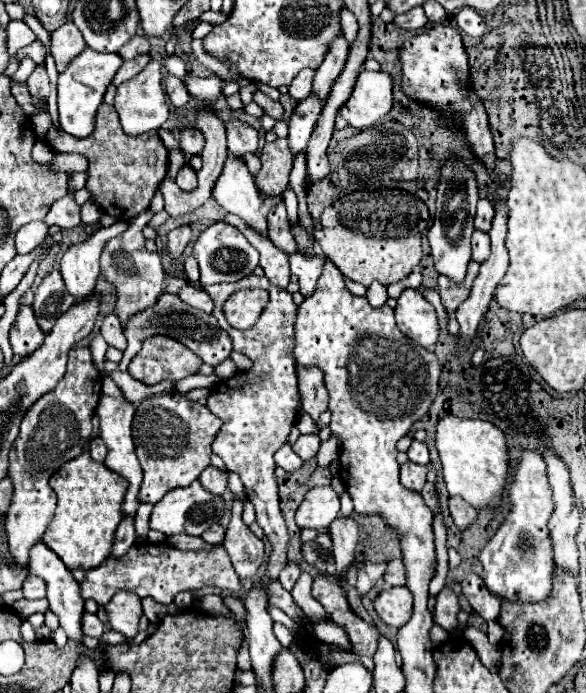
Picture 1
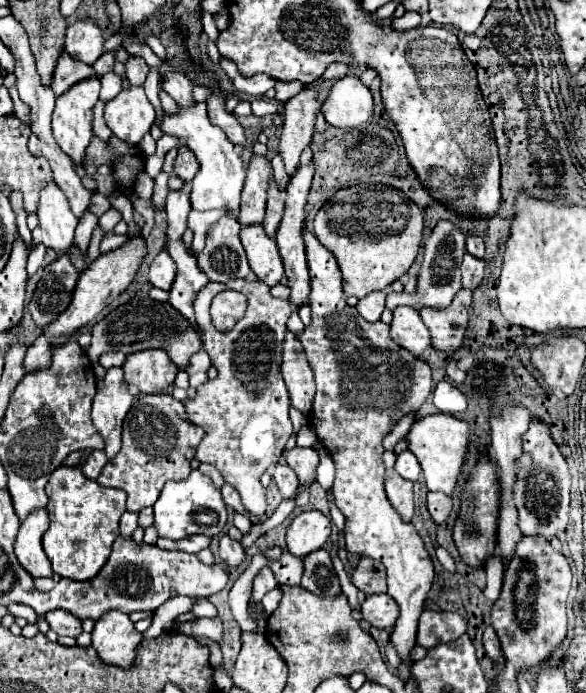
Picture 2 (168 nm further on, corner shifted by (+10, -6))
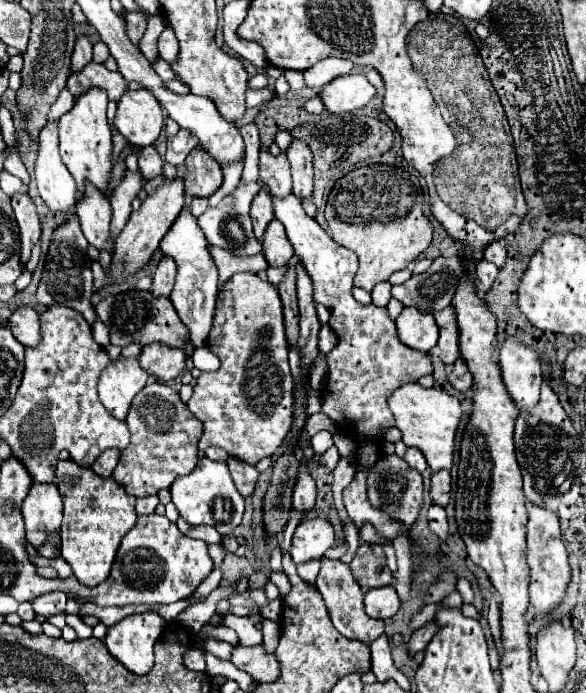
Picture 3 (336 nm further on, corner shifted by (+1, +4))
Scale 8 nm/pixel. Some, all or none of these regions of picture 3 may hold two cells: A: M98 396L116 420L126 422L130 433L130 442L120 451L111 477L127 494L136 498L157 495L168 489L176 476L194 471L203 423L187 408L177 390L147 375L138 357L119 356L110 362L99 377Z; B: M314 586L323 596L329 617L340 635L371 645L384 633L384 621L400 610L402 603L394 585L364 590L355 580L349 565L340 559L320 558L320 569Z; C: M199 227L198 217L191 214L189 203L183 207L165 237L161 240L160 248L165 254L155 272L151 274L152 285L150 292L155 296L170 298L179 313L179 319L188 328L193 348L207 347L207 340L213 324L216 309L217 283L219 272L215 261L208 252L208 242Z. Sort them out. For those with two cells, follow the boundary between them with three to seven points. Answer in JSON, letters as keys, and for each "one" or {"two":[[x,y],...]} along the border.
{"A":{"two":[[150,377],[132,399],[125,420]]},"B":{"two":[[364,592],[364,611],[370,617],[379,618],[383,621]]},"C":{"two":[[165,255],[168,255],[174,261],[176,267],[174,284],[168,296]]}}

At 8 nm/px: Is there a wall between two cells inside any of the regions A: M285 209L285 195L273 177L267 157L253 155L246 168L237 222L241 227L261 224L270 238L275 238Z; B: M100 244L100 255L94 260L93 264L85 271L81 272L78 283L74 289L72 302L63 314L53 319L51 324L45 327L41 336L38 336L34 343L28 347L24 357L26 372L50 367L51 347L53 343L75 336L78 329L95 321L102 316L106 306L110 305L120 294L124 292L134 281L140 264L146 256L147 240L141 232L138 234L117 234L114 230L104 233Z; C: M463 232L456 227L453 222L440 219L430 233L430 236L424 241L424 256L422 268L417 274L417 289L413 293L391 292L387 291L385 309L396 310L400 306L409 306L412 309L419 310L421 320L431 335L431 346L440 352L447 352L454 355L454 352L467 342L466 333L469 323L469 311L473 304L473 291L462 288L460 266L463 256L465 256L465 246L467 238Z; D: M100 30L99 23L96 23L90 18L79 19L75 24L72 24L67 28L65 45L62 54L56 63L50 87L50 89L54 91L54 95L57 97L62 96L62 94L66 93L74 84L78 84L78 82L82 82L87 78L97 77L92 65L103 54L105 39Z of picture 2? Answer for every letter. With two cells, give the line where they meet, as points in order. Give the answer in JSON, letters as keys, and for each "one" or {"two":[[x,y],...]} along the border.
{"A":{"two":[[272,177],[267,182],[266,203],[261,223]]},"B":{"two":[[126,236],[126,239],[120,245],[100,253]]},"C":{"two":[[461,287],[445,307],[440,309],[429,307],[419,310]]},"D":{"two":[[63,51],[77,59],[91,65]]}}

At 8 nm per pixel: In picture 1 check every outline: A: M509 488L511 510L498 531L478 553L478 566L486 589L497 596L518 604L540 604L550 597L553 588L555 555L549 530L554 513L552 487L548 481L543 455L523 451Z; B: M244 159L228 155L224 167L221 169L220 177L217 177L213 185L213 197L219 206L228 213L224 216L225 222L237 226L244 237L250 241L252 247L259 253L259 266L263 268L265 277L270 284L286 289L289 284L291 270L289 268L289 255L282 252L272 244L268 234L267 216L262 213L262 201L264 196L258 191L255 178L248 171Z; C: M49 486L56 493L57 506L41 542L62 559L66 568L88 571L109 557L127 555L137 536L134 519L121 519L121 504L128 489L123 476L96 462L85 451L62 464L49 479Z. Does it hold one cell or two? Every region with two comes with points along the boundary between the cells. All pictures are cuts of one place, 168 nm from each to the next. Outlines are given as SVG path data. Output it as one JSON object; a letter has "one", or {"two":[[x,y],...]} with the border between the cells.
{"A":"one","B":{"two":[[228,213],[236,214],[247,225],[266,237]]},"C":{"two":[[122,520],[116,526],[112,536],[109,556]]}}

